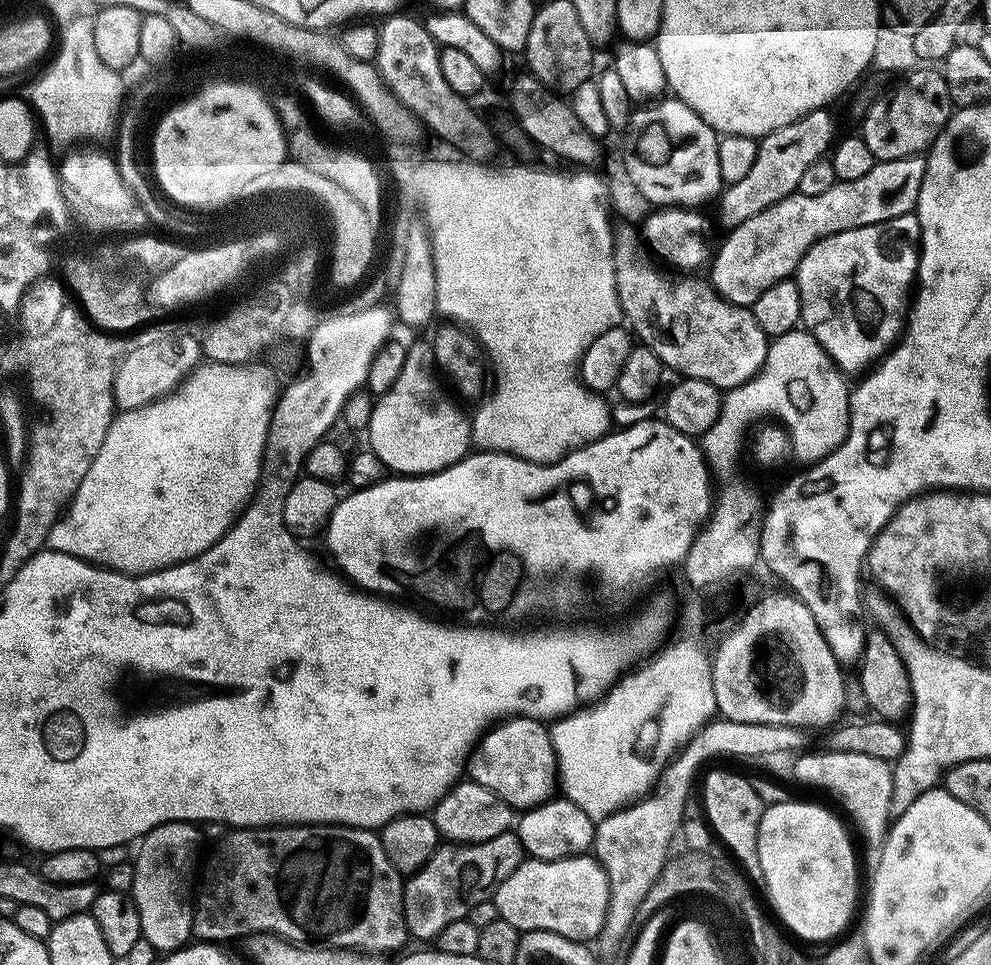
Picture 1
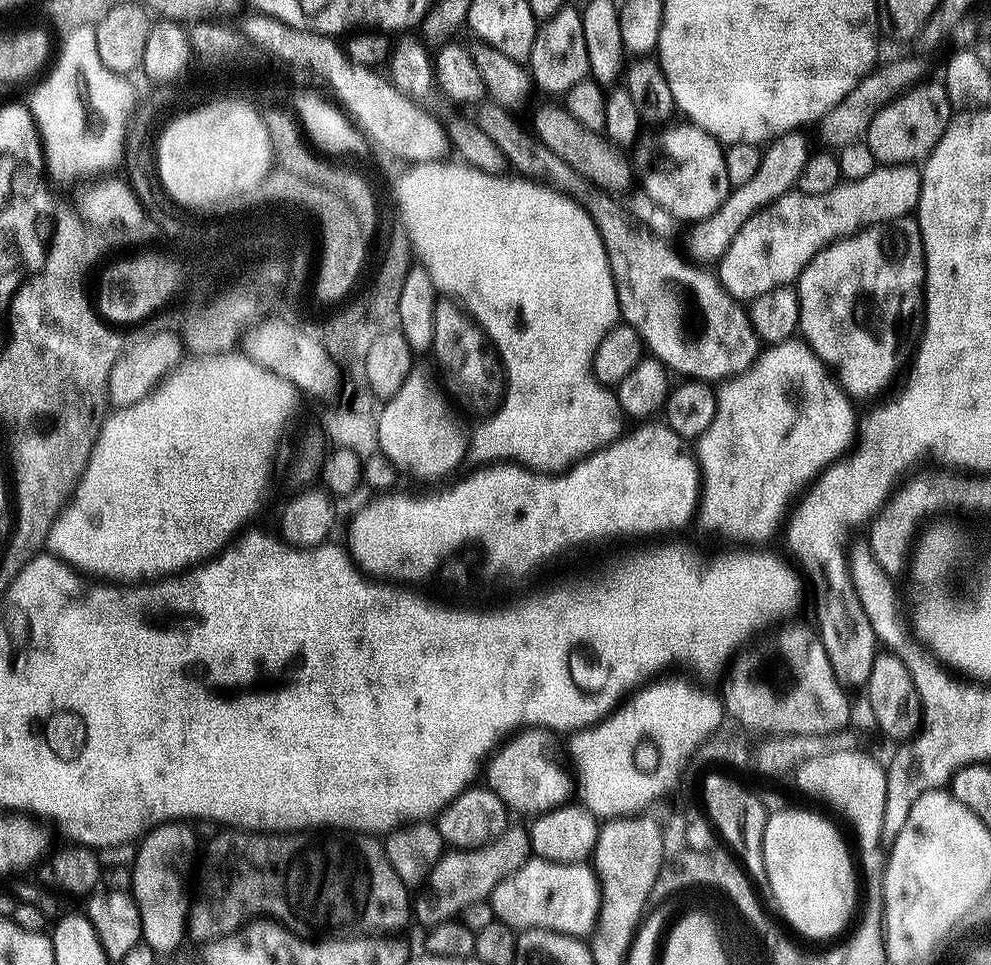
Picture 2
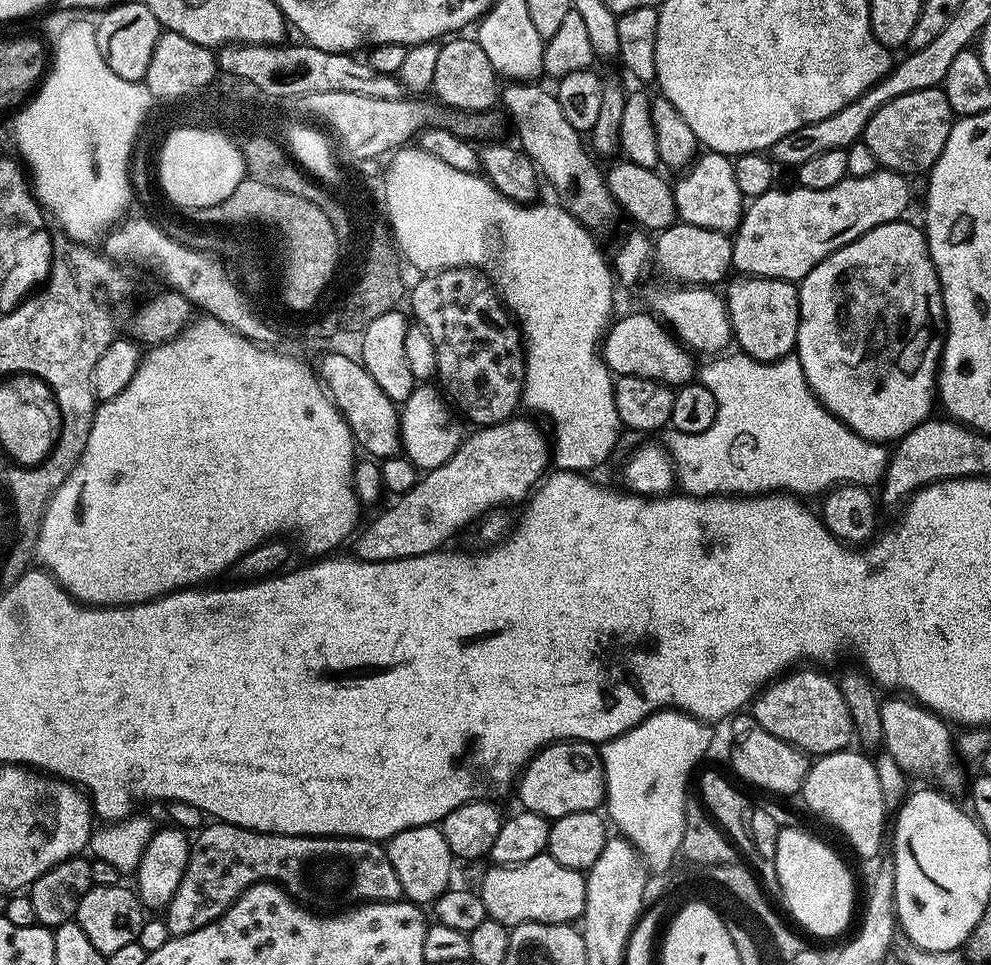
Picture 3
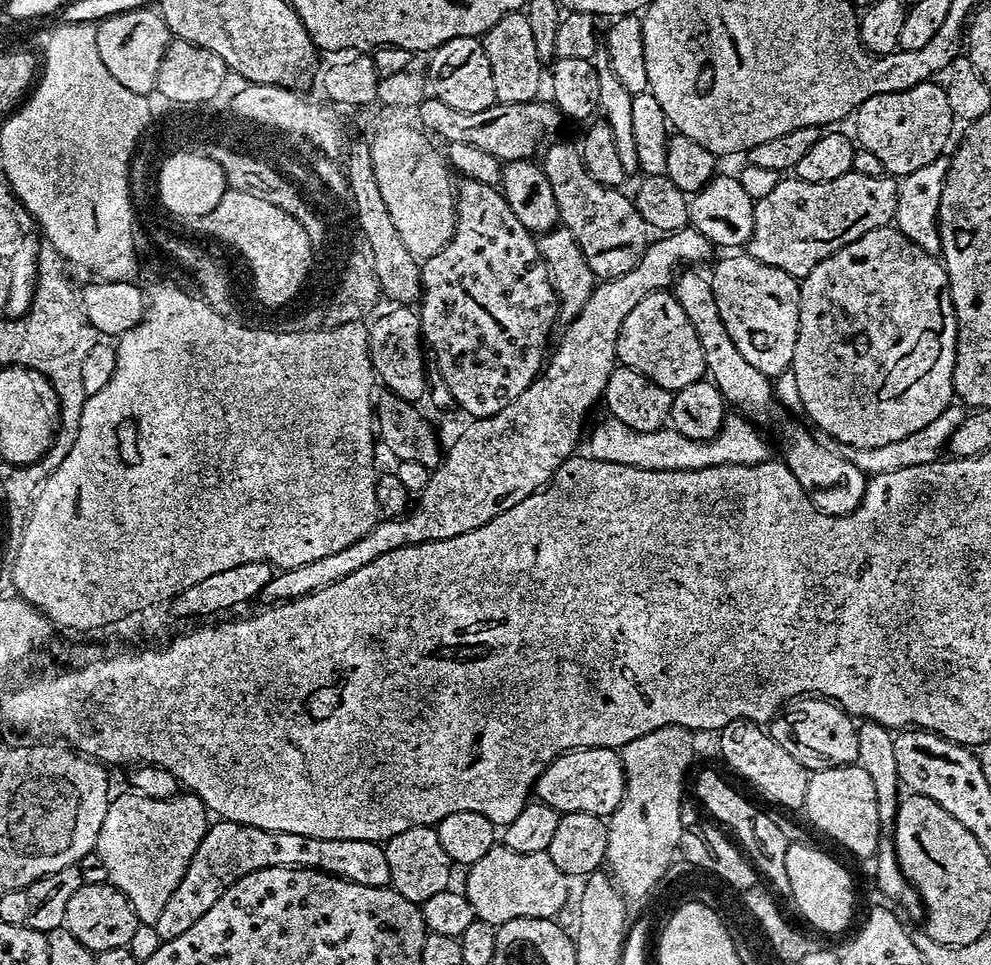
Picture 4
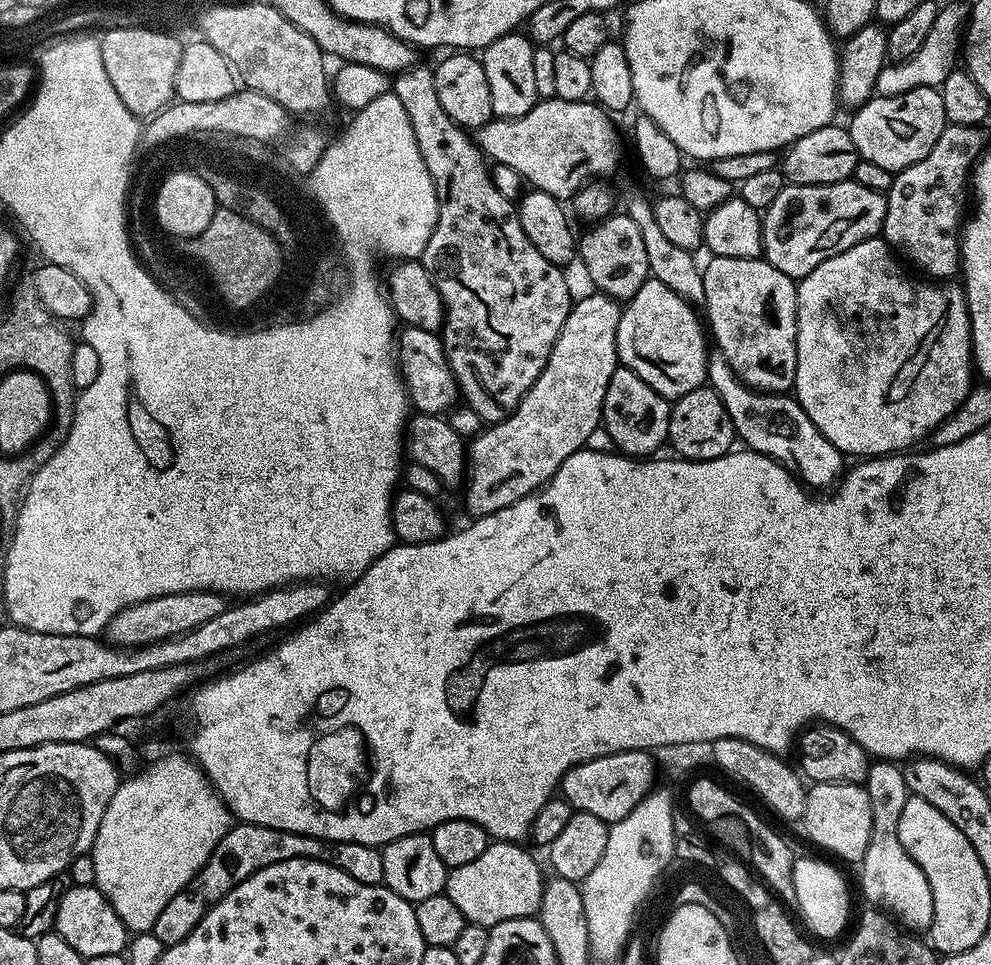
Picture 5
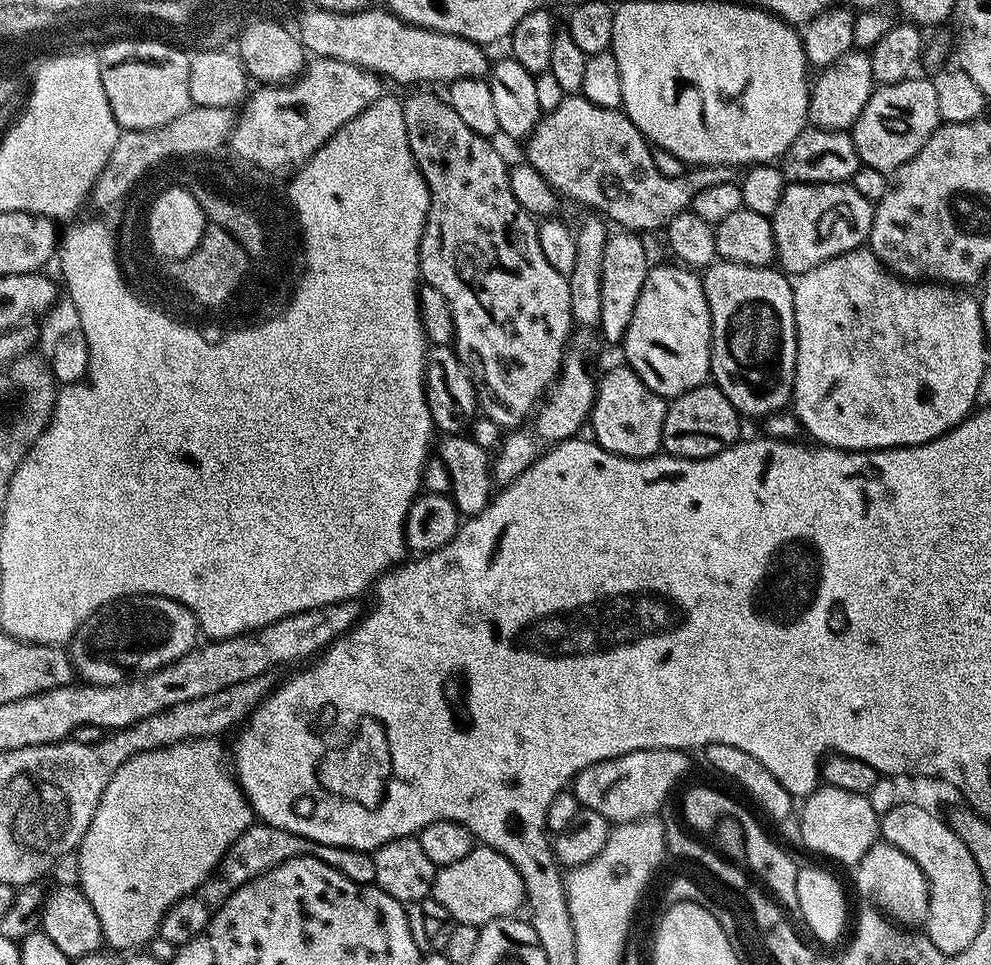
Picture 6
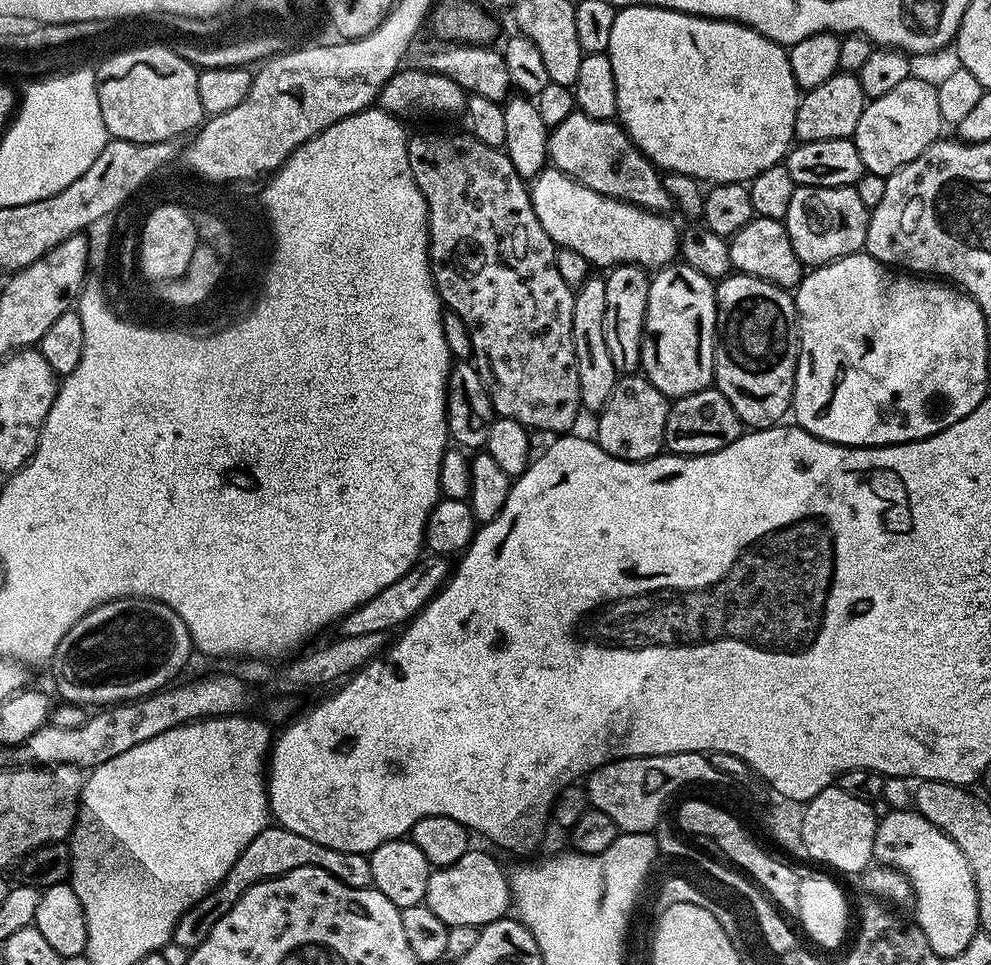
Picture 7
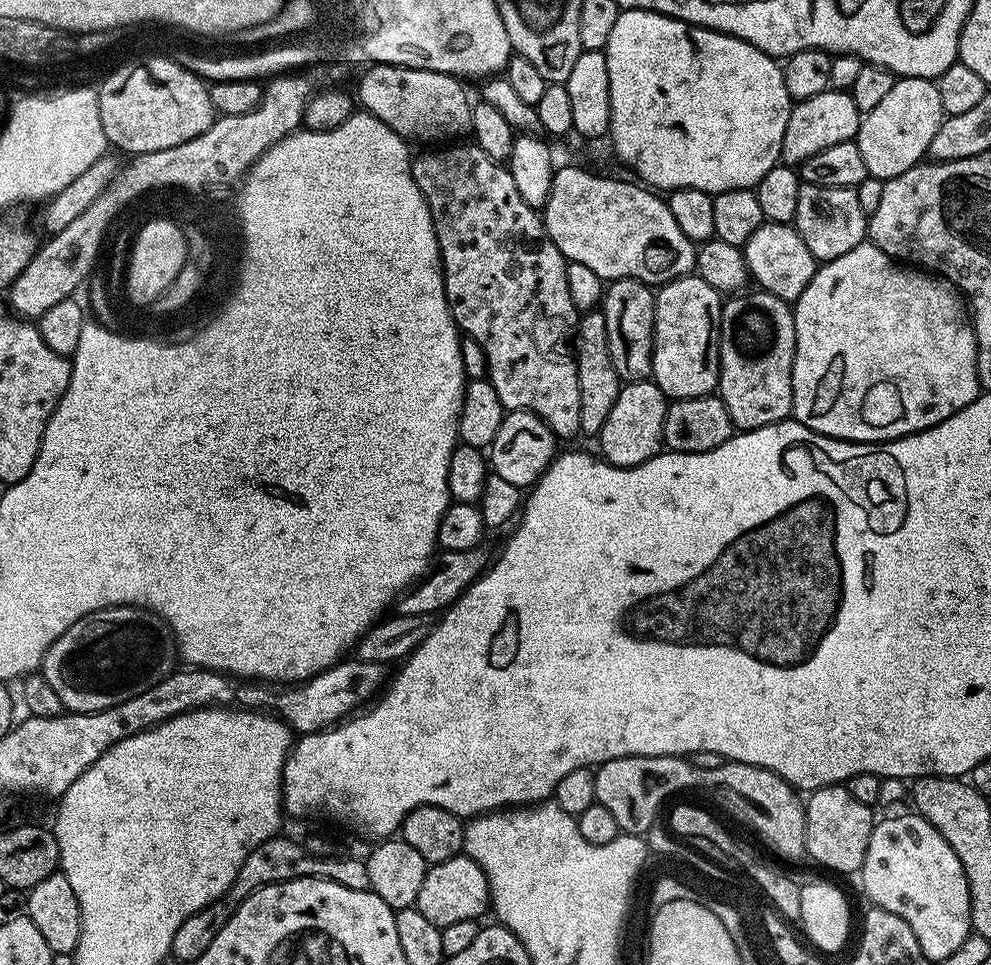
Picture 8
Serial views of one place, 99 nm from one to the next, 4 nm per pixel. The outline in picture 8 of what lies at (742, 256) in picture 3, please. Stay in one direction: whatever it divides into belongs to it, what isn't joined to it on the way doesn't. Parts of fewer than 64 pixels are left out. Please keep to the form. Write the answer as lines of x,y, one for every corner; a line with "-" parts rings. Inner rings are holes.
801,183
794,227
802,242
810,246
810,254
814,254
818,262
827,262
865,243
868,216
862,206
858,206
855,188
827,188

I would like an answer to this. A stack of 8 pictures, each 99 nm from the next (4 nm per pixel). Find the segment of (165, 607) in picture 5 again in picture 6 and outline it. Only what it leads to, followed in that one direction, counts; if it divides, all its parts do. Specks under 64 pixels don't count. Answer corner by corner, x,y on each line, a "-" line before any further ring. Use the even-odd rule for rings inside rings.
129,596
105,604
72,635
66,651
72,671
83,683
114,686
126,679
126,674
147,674
166,667
197,647
198,621
186,606
165,596

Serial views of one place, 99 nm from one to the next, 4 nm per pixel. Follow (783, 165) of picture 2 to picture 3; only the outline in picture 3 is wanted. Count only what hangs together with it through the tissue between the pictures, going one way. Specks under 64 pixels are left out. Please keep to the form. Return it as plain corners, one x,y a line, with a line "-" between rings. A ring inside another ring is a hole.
677,222
669,228
661,228
654,236
654,264
664,276
669,276
669,281
680,286
716,286
719,280
727,281
728,272
733,271
732,267
732,236
727,232
710,230
702,226

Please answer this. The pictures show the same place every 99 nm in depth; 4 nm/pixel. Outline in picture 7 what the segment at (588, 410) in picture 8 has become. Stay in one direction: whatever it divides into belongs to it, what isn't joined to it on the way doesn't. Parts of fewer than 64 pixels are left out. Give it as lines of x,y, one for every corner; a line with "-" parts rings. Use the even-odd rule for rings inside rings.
600,274
589,275
588,281
574,292
574,314
572,315
572,341
574,342
574,358
578,366
578,386
580,387
580,406
583,411
599,414
606,406
610,394
614,390
618,373
614,366
614,358
610,358
610,350
606,346
606,334
602,330
602,321
606,315
606,282

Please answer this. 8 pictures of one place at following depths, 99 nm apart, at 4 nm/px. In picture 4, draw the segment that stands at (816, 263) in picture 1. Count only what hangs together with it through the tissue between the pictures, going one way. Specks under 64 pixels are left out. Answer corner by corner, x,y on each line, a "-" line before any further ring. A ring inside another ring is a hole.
894,226
875,228
862,234
862,238
847,244
842,250
838,250
830,258
818,262
818,266
814,266
814,270
810,270
810,274
799,281
799,286
800,325
790,370
798,382
799,407
804,408
805,414
809,416
807,419
817,429
820,427
826,435
833,436
837,440
837,442
835,441
837,445
845,444
848,450
855,450
898,442
902,438
906,438
906,434
914,434
914,430
922,430
922,426
934,422
934,418
938,418
938,414
942,414
942,410
946,410
948,405
953,403
952,379
956,361
956,308
952,305
946,270
943,263
933,253
922,250
922,246
914,246
910,242
910,238
906,238
906,234
902,234

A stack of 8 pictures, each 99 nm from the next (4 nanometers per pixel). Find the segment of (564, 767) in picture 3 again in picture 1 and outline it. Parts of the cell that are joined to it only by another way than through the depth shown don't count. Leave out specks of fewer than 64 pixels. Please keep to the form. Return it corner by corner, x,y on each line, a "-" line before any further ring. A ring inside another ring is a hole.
514,716
493,723
479,737
478,743
471,749
466,760
466,776
478,786
486,786
498,798
502,798
514,810
537,808
544,801
553,799
558,788
558,769
556,751
552,746
552,733
541,721
531,716

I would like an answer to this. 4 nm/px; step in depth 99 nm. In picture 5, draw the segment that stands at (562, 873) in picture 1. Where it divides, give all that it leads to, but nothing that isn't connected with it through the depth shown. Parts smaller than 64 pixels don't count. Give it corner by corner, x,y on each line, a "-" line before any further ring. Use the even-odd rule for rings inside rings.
492,842
482,855
466,866
451,869
444,884
444,892
462,910
465,921
483,928
498,922
532,918
540,911
546,873
540,864
516,842

